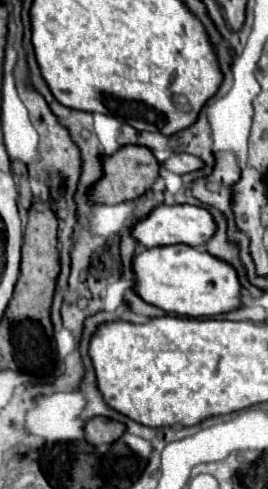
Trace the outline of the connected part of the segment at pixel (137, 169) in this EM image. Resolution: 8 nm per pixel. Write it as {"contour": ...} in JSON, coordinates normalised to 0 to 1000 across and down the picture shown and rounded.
{"contour":[[[459,299],[437,315],[384,323],[392,360],[354,376],[340,409],[362,417],[444,417],[526,405],[593,364],[601,331],[541,299]]]}

